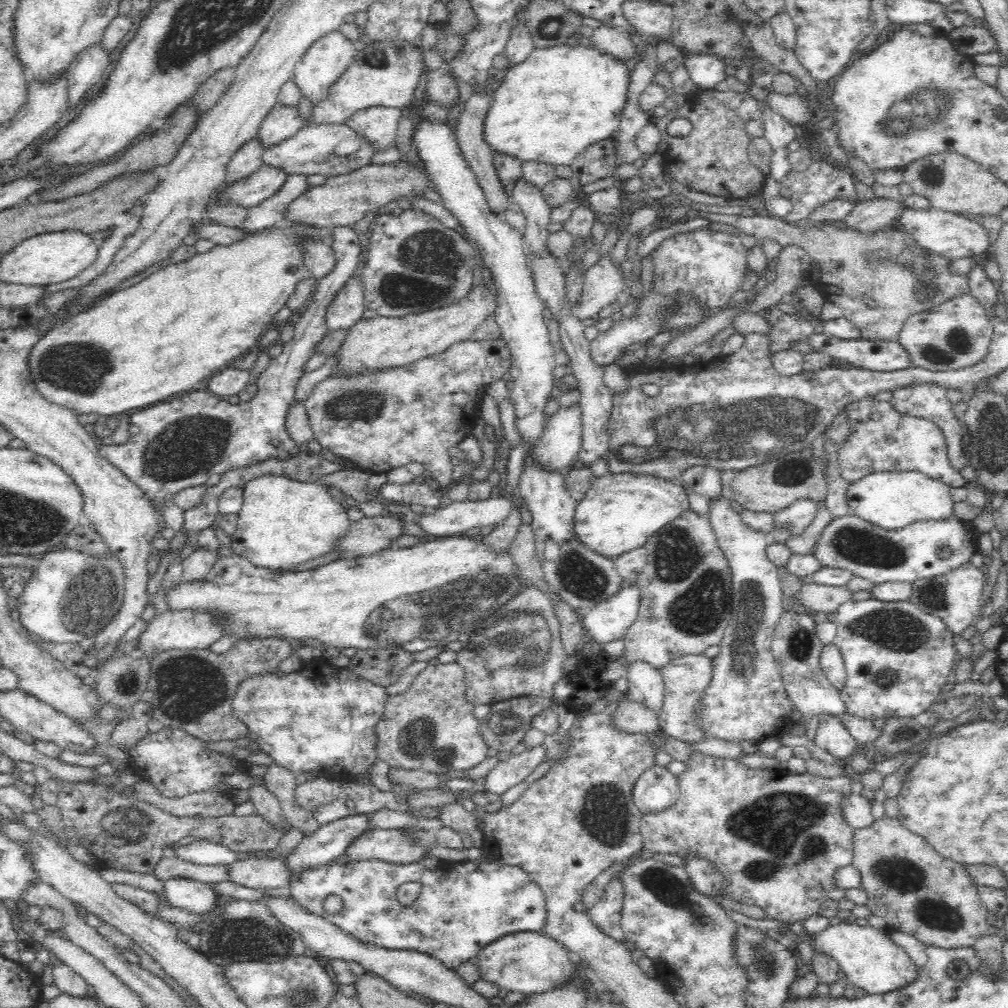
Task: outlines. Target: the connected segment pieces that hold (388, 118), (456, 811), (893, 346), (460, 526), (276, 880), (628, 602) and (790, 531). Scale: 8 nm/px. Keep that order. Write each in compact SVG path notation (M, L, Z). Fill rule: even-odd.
M371 106L357 110L345 123L374 145L376 150L386 150L394 145L398 120L407 110L398 107Z
M462 800L454 802L454 804L444 805L444 810L440 812L440 821L442 821L443 827L449 827L462 838L470 836L473 846L480 849L483 848L485 835L483 830L480 830L476 820L473 813L462 805Z
M825 332L812 334L808 344L831 358L845 360L853 367L875 371L904 370L913 367L912 356L898 341L850 340L830 336Z
M496 493L480 502L447 501L440 508L416 513L414 522L429 538L441 538L460 535L471 528L501 524L511 508L512 501Z
M240 858L230 866L230 880L252 888L288 890L292 869L286 858Z
M631 582L628 586L623 587L622 591L616 594L616 596L608 598L606 602L600 602L600 604L594 606L594 608L584 612L583 628L591 637L591 648L601 646L602 644L608 644L608 642L612 642L612 640L623 638L628 627L638 616L638 611L639 592Z
M798 500L784 510L772 513L773 526L786 530L787 536L800 536L816 518L818 506L811 500Z

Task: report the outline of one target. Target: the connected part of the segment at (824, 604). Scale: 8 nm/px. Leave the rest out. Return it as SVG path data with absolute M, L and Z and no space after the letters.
M801 583L800 591L794 595L796 606L810 612L835 612L838 606L852 599L852 589L846 586L824 586L816 583Z

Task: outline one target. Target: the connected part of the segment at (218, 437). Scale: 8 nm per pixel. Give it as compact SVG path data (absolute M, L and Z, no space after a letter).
M353 225L333 226L330 230L334 239L331 248L335 252L337 266L331 274L317 282L310 301L295 314L294 338L283 344L282 352L271 358L269 366L258 375L257 392L254 397L247 402L230 404L226 398L208 390L181 393L176 399L154 403L145 407L144 410L140 409L140 412L132 414L132 420L129 422L139 426L140 432L130 435L124 444L112 443L100 446L99 454L110 463L114 463L118 469L122 470L122 473L136 482L158 507L164 508L166 502L171 500L171 496L182 488L204 485L212 474L222 475L226 471L271 458L288 458L300 451L296 446L297 442L290 437L290 433L286 429L287 414L294 400L296 386L306 372L306 362L319 352L321 343L327 338L326 334L330 332L328 319L326 319L328 311L326 310L336 300L336 294L355 274L362 252L361 240Z

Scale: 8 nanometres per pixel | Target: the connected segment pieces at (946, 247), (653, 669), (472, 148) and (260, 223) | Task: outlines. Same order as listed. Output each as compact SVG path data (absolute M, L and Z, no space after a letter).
M908 208L905 212L902 212L894 226L904 229L925 250L942 254L952 260L969 257L980 258L982 252L986 252L986 250L991 248L993 238L981 224L970 219L971 217L969 216L936 208L922 211Z
M634 659L627 665L629 683L626 694L659 713L664 702L663 676L660 668L646 659Z
M473 93L465 102L464 110L460 113L454 133L463 157L476 175L490 211L496 216L503 217L512 203L511 194L506 191L506 187L502 185L502 181L498 177L498 171L496 171L493 161L494 149L492 149L492 145L486 143L486 137L484 137L484 120L486 120L486 114L488 114L492 100L492 95Z
M291 174L286 184L264 202L256 206L248 207L246 220L238 228L244 235L248 235L272 225L283 222L286 218L289 205L305 190L306 179L304 174Z

